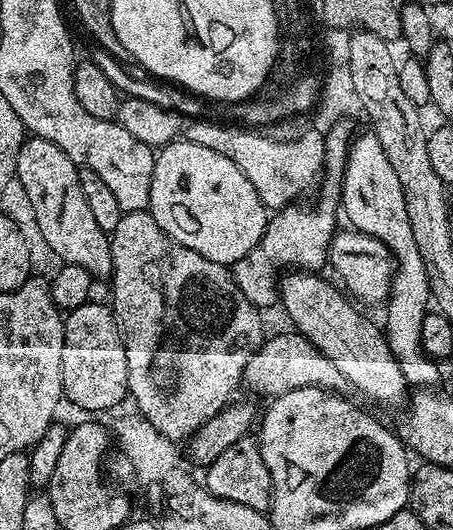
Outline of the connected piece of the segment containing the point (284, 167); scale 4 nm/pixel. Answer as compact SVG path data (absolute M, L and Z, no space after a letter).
M206 119L190 120L183 129L184 140L199 143L199 147L208 147L218 155L231 159L231 163L235 163L235 167L247 175L266 210L286 209L300 202L308 189L318 188L325 172L325 138L322 130L317 129L309 129L290 141L276 141L261 133L264 132L240 125L221 125Z

